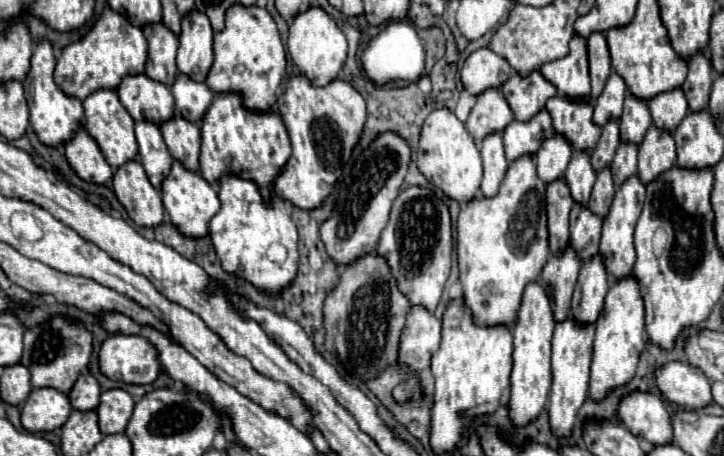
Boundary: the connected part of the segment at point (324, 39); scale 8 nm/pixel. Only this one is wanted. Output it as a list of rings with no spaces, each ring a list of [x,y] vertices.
[[[308,7],[306,11],[298,13],[290,21],[288,31],[288,51],[298,65],[300,73],[310,77],[312,85],[326,85],[344,65],[346,59],[346,37],[336,25],[336,21],[322,9],[322,7]]]

